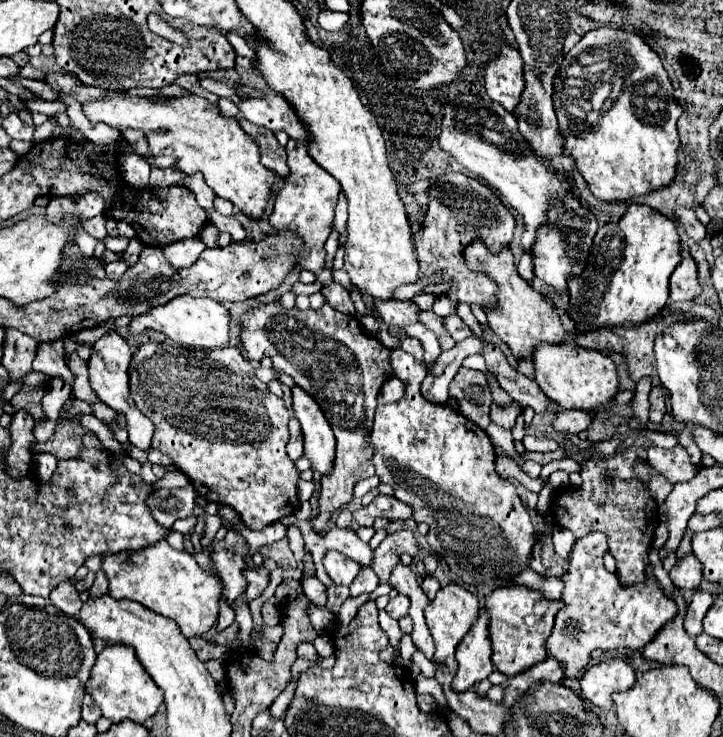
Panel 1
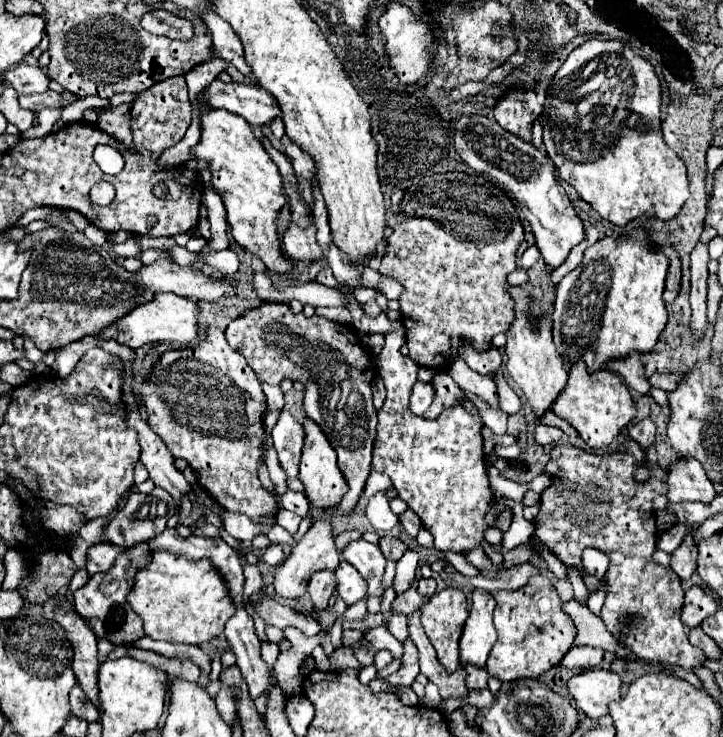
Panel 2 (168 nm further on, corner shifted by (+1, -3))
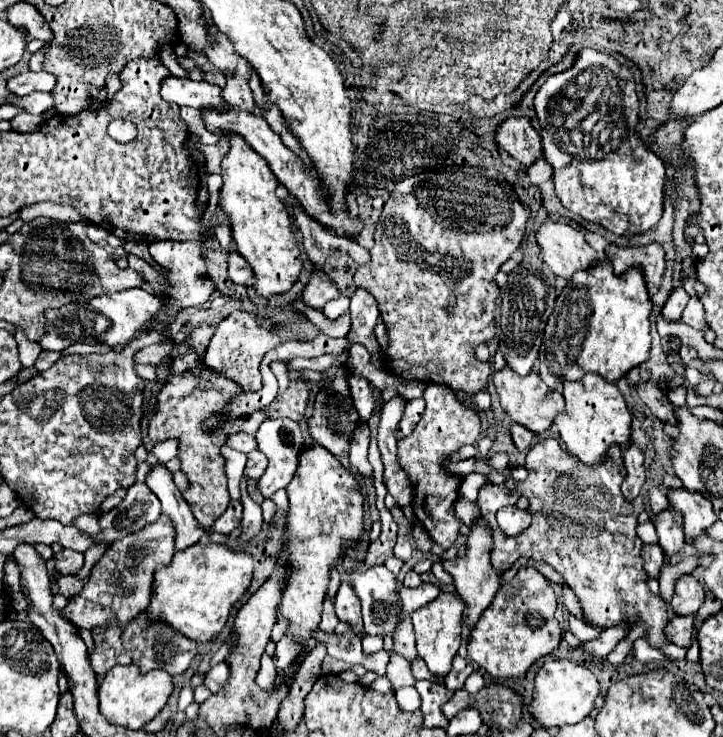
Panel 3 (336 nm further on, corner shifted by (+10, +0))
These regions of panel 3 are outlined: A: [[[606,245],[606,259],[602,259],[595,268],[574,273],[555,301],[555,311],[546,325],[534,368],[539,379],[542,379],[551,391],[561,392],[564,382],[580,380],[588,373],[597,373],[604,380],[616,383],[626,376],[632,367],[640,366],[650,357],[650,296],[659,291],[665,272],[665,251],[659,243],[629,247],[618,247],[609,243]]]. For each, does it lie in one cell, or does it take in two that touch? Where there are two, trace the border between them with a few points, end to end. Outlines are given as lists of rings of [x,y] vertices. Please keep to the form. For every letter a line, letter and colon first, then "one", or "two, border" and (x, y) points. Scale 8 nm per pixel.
A: two, border (606, 259), (615, 273), (624, 273), (629, 268), (636, 267), (650, 295)

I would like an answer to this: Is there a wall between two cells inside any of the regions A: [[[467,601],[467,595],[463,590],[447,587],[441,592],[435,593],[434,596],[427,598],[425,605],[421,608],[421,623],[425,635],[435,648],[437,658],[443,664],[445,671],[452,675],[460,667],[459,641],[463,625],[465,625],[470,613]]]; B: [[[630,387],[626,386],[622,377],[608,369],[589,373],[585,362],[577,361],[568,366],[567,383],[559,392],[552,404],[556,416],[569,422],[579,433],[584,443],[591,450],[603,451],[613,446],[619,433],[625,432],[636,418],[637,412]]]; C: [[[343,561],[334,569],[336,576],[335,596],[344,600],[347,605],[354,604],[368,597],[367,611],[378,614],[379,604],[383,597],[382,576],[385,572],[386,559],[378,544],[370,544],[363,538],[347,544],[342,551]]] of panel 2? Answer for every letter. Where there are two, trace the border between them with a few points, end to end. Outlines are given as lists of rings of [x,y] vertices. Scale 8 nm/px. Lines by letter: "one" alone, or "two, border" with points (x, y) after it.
A: one
B: one
C: two, border (343, 559), (364, 579), (367, 584), (367, 596)

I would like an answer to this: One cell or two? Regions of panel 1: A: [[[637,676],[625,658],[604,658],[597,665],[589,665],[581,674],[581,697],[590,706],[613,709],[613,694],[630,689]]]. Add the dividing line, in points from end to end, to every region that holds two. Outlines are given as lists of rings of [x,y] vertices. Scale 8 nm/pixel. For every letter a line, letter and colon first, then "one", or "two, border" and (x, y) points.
A: one

